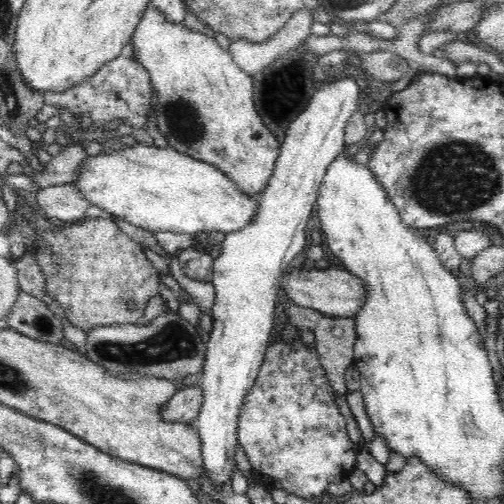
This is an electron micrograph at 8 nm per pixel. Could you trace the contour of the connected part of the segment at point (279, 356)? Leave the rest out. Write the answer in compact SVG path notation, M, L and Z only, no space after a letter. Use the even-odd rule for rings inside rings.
M300 335L290 344L285 342L284 337L282 342L268 344L259 376L240 408L240 414L238 444L251 463L251 470L266 470L262 474L266 476L262 478L263 482L268 482L276 489L295 494L302 499L312 499L324 493L334 480L346 478L355 469L358 446L348 435L348 425L336 405L336 392L330 386L317 350L315 347L306 347Z

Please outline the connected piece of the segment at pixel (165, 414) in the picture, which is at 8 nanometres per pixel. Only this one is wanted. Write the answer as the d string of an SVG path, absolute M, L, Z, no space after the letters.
M179 387L159 412L160 419L166 423L192 424L199 416L202 402L204 402L202 387Z

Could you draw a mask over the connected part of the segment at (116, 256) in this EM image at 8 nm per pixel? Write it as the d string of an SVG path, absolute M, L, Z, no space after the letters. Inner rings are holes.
M84 218L74 224L62 225L60 231L38 230L35 259L45 274L45 290L65 309L67 320L90 332L99 325L141 324L146 304L158 294L159 272L148 260L141 246L128 238L112 218Z

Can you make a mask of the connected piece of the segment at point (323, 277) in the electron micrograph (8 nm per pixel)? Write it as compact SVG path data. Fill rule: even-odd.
M334 266L326 269L314 268L310 271L298 269L291 273L284 273L280 280L280 288L292 303L300 307L312 308L330 317L354 317L366 302L364 281L346 269L338 269Z

